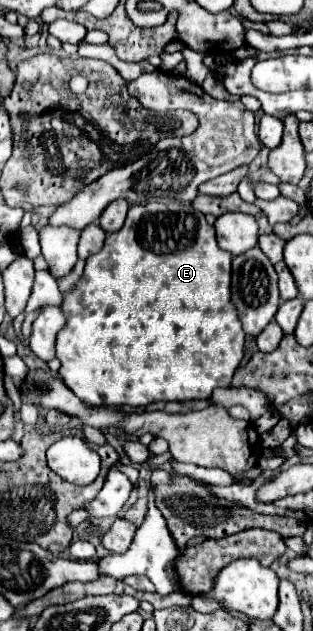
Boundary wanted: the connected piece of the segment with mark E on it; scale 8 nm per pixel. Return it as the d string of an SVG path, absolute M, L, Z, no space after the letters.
M146 202L146 204L130 206L124 226L118 232L108 234L104 250L88 258L80 286L76 286L72 294L64 296L62 310L66 314L66 326L58 332L58 338L56 338L56 358L62 362L58 372L64 378L64 382L72 388L72 392L80 400L88 402L90 406L132 406L132 408L142 408L158 400L184 402L194 398L210 398L214 388L230 386L232 376L240 366L240 360L244 358L244 338L246 338L236 306L230 300L230 264L232 264L232 254L218 246L214 226L210 226L204 220L204 214L200 214L192 204Z

